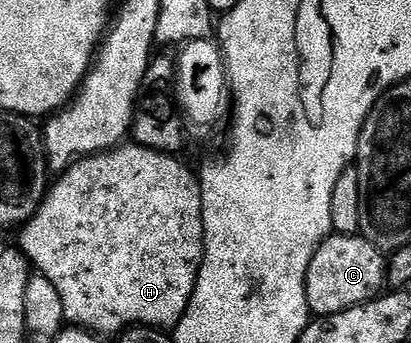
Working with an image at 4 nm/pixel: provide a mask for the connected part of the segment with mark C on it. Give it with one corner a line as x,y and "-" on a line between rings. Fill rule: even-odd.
330,233
315,252
311,264
307,268
305,291
310,311
317,316
328,316
347,312
347,308
355,308
364,302
372,302
386,289
387,286
387,258
382,250
375,248
360,234

